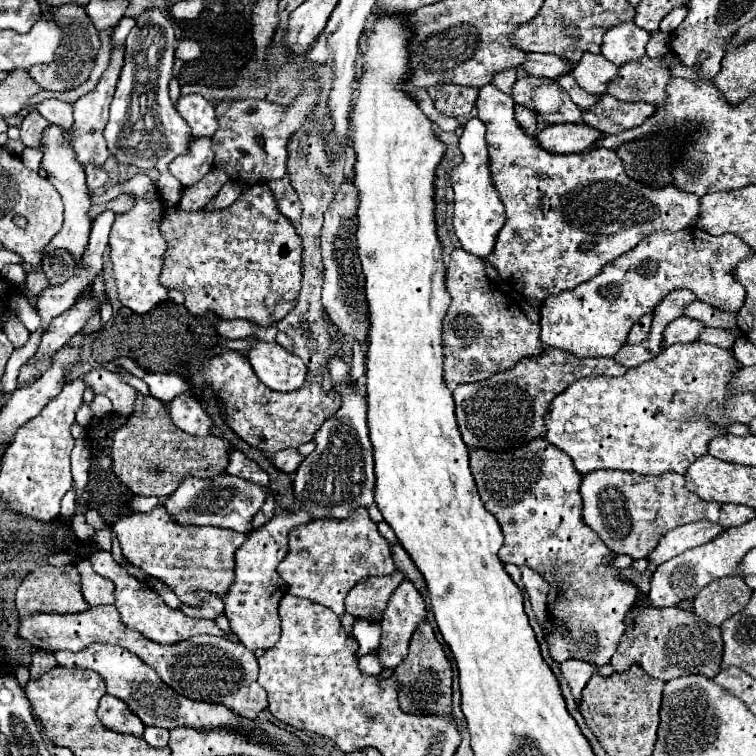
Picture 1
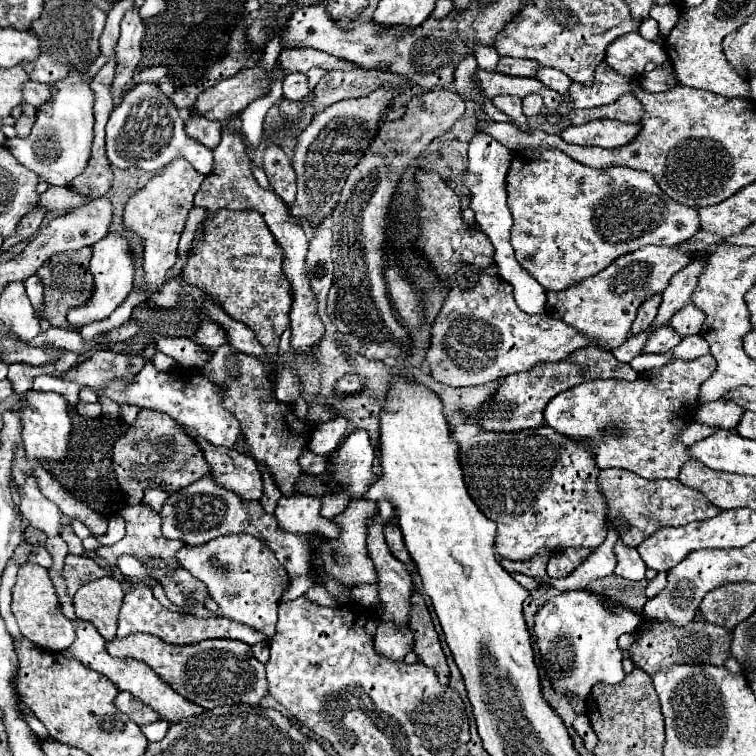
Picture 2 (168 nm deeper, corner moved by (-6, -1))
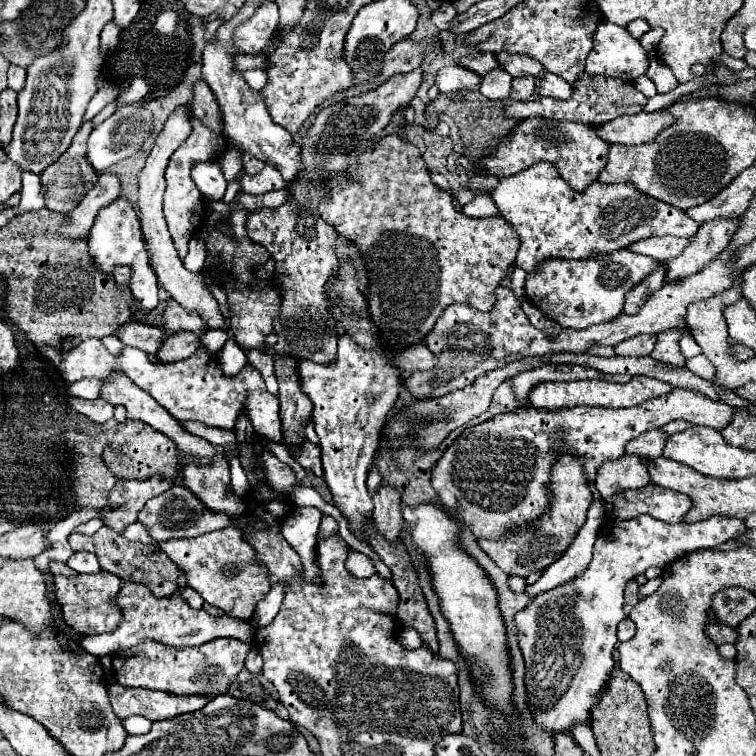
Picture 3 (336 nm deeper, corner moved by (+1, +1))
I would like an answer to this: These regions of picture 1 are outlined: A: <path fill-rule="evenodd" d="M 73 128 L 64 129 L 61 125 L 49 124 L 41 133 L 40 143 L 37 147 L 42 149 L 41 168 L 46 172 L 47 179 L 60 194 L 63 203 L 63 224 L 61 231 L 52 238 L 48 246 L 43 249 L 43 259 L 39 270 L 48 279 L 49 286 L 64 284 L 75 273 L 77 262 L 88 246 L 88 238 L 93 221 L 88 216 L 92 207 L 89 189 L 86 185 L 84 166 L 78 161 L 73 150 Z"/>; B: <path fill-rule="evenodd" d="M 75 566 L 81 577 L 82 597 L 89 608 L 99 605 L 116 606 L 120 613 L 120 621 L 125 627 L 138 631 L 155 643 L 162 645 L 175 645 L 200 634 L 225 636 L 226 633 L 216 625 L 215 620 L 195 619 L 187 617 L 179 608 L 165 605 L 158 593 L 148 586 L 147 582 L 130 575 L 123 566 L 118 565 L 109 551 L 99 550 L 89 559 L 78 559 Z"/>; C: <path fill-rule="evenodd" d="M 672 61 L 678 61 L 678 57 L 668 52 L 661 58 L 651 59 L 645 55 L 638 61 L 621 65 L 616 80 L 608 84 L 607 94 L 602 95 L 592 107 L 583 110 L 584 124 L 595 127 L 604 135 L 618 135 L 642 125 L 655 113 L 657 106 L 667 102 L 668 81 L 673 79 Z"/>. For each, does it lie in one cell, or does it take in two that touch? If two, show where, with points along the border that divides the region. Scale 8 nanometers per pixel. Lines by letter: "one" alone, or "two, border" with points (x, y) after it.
A: two, border (46, 253), (60, 247), (65, 249), (77, 261)
B: two, border (89, 559), (91, 565), (102, 576), (109, 578), (113, 583), (115, 605)
C: two, border (607, 94), (609, 93), (622, 100), (644, 100), (656, 106)

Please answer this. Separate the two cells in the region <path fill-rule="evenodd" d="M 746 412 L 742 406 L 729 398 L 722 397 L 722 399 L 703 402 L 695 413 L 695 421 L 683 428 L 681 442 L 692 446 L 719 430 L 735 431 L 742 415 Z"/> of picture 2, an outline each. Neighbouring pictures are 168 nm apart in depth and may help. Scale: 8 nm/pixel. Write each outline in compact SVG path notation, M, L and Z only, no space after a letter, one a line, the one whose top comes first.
M722 397L722 399L701 403L695 413L695 421L700 422L700 424L709 424L709 426L735 431L742 415L746 412L732 399Z
M694 421L683 428L681 432L681 442L687 446L692 446L692 444L700 442L700 440L704 440L722 429L723 428L709 426L709 424L700 424L700 422Z

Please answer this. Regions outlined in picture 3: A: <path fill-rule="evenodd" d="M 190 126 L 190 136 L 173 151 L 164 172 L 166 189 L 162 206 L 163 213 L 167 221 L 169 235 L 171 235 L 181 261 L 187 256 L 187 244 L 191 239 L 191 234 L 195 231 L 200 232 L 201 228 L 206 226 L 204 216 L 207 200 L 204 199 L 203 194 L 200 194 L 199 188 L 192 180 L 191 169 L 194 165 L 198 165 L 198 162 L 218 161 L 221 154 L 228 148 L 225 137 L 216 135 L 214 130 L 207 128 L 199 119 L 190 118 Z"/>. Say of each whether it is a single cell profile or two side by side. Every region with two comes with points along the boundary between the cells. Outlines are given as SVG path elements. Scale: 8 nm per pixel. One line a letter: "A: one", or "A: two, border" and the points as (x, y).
A: one

